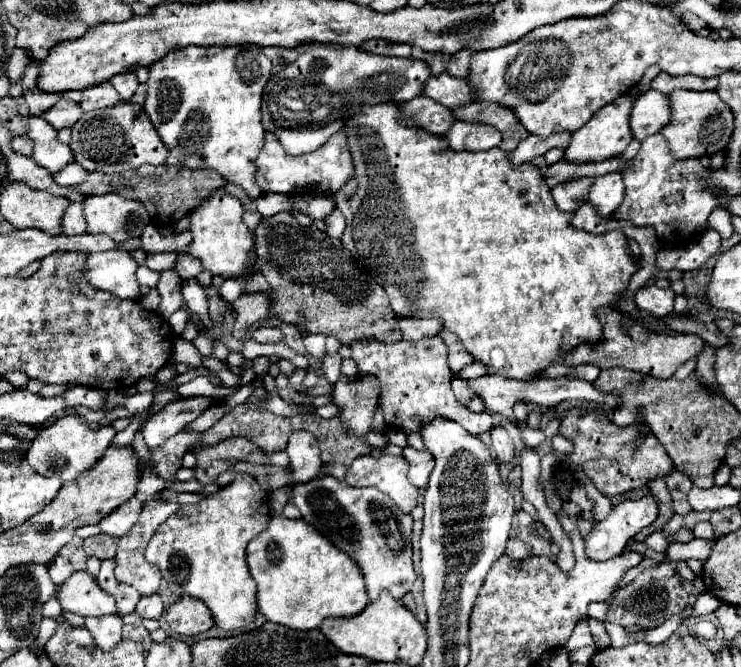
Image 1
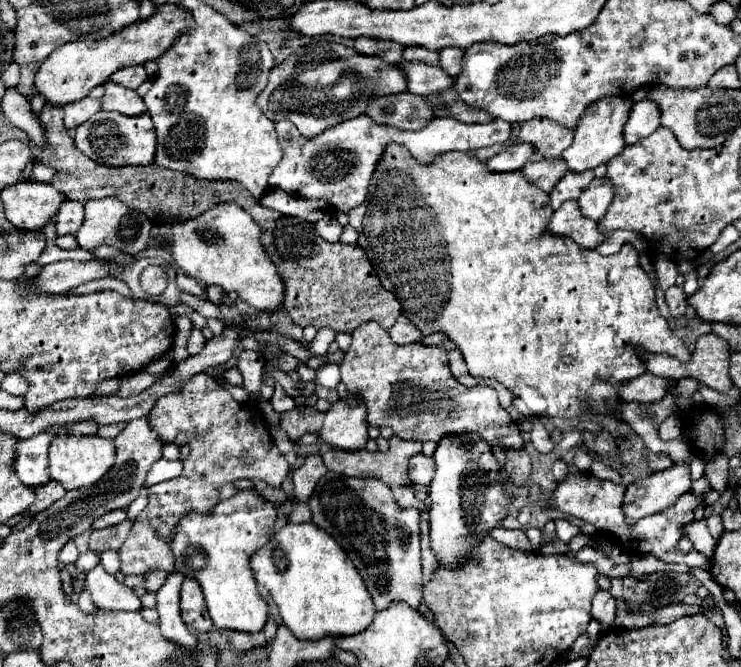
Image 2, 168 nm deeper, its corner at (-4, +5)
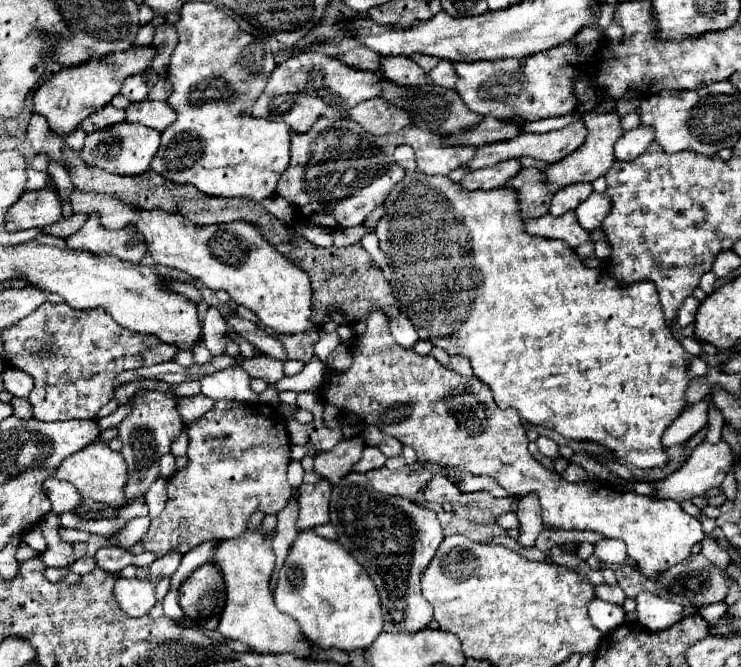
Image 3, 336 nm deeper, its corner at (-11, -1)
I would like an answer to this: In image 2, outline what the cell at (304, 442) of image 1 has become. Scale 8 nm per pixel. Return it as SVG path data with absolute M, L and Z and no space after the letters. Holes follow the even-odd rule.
M310 455L306 461L294 471L294 497L298 503L306 503L312 495L312 489L324 477L326 467L322 463L320 455Z

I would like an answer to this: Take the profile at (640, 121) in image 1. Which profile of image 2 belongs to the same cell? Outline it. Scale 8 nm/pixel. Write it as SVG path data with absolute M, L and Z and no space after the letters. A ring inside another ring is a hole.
M650 99L638 101L638 103L634 103L630 121L624 127L624 141L626 141L626 145L632 145L632 143L652 135L658 127L660 127L658 105L654 105L654 101L650 101Z

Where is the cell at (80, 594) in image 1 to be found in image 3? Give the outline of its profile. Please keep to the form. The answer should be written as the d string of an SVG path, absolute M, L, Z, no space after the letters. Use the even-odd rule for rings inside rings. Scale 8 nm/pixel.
M117 577L113 595L125 615L143 617L155 605L155 583L149 579Z

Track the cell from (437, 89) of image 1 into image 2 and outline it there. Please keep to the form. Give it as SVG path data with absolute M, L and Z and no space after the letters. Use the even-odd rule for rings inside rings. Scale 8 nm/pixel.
M400 61L396 65L404 69L404 75L408 81L408 93L414 93L414 95L440 93L454 85L454 79L442 73L440 67L428 67L420 61Z

